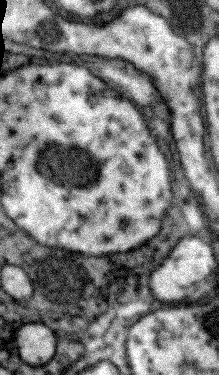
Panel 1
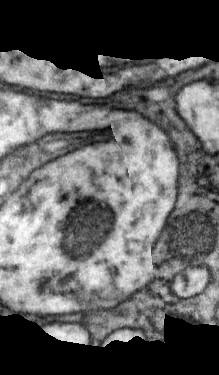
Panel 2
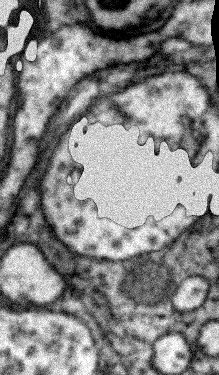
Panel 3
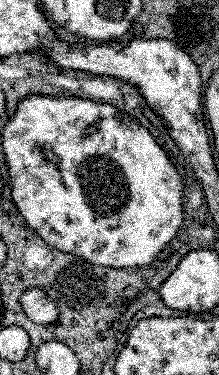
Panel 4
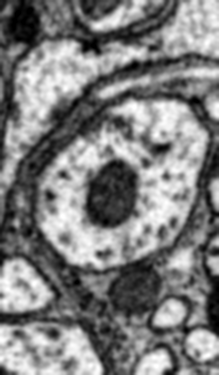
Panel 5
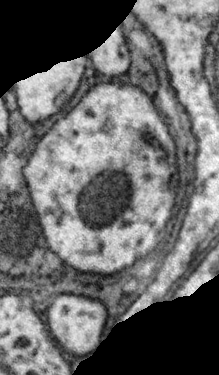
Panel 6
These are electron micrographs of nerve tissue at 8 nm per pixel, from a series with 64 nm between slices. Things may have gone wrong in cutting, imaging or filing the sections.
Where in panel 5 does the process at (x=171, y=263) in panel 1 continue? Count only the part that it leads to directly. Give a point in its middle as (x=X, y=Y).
(x=16, y=289)

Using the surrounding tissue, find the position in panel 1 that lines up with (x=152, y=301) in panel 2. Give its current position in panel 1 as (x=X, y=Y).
(x=24, y=248)

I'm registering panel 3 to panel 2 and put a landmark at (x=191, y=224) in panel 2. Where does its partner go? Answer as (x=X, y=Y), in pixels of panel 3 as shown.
(x=140, y=278)

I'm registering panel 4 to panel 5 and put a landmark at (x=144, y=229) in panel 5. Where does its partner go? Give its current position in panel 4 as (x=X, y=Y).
(x=77, y=228)

